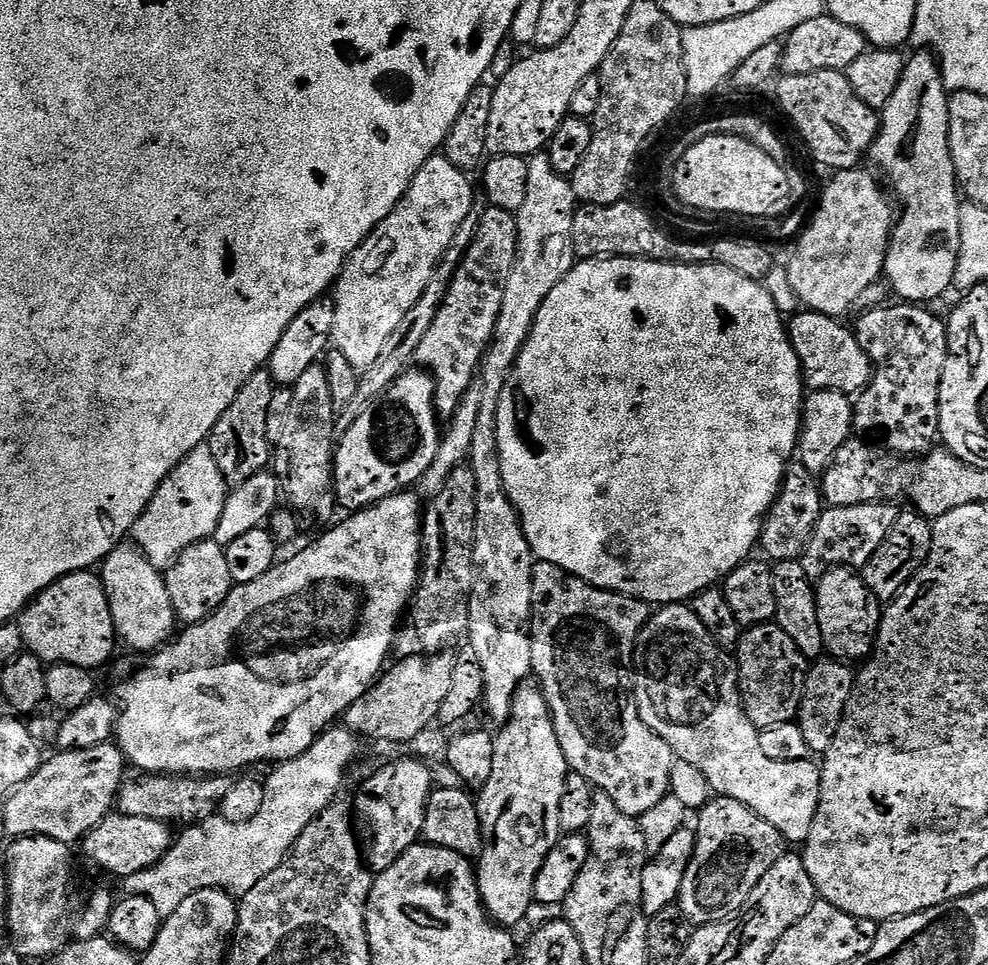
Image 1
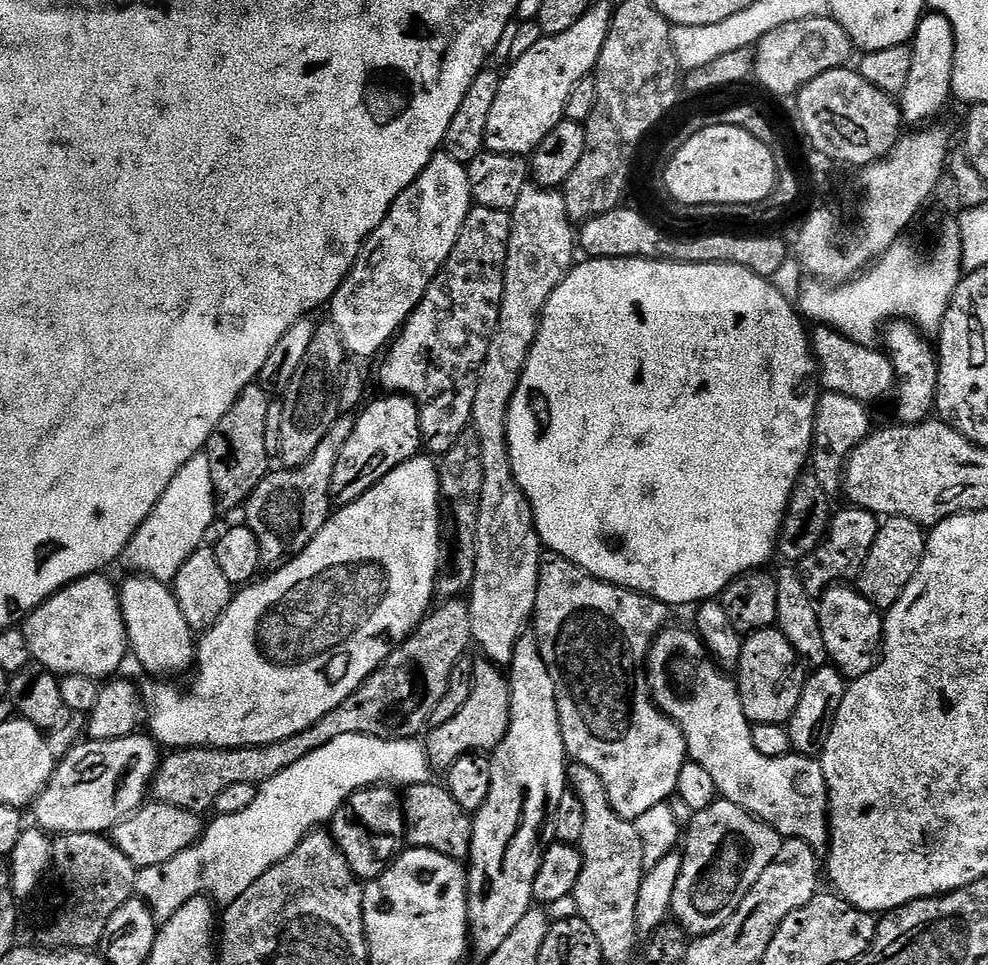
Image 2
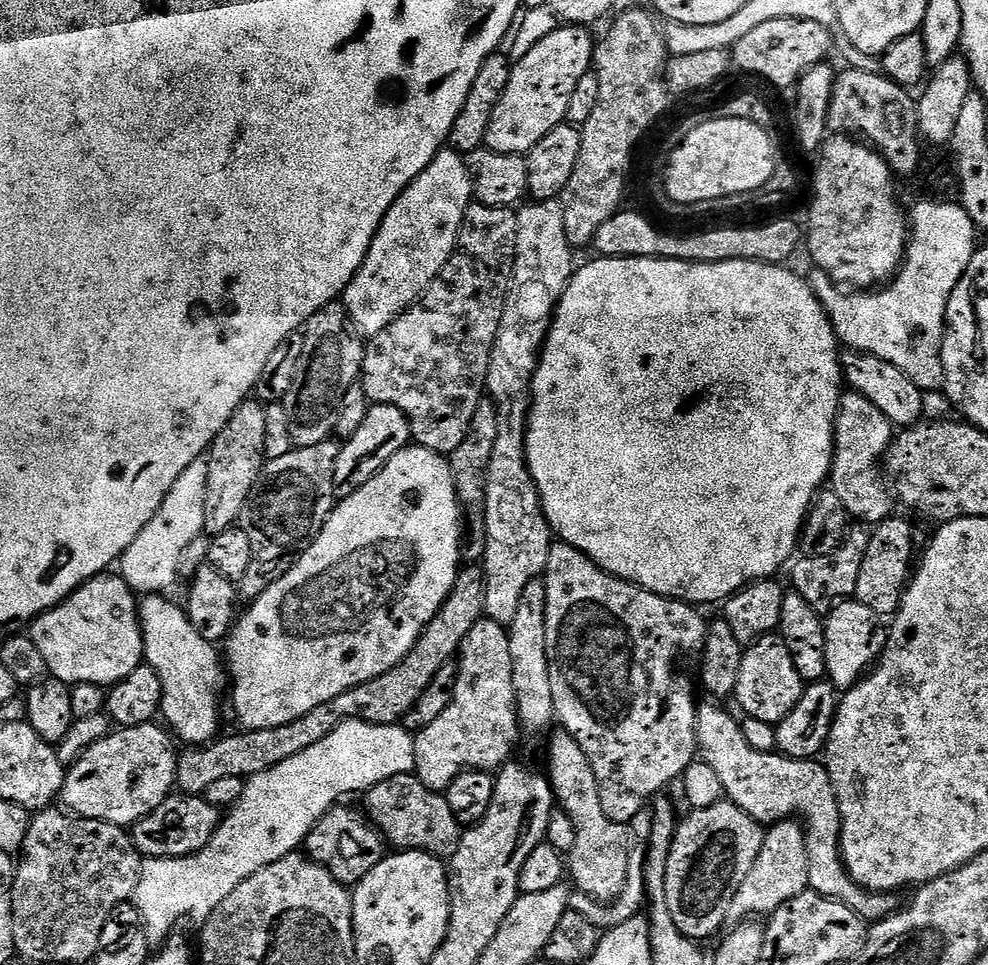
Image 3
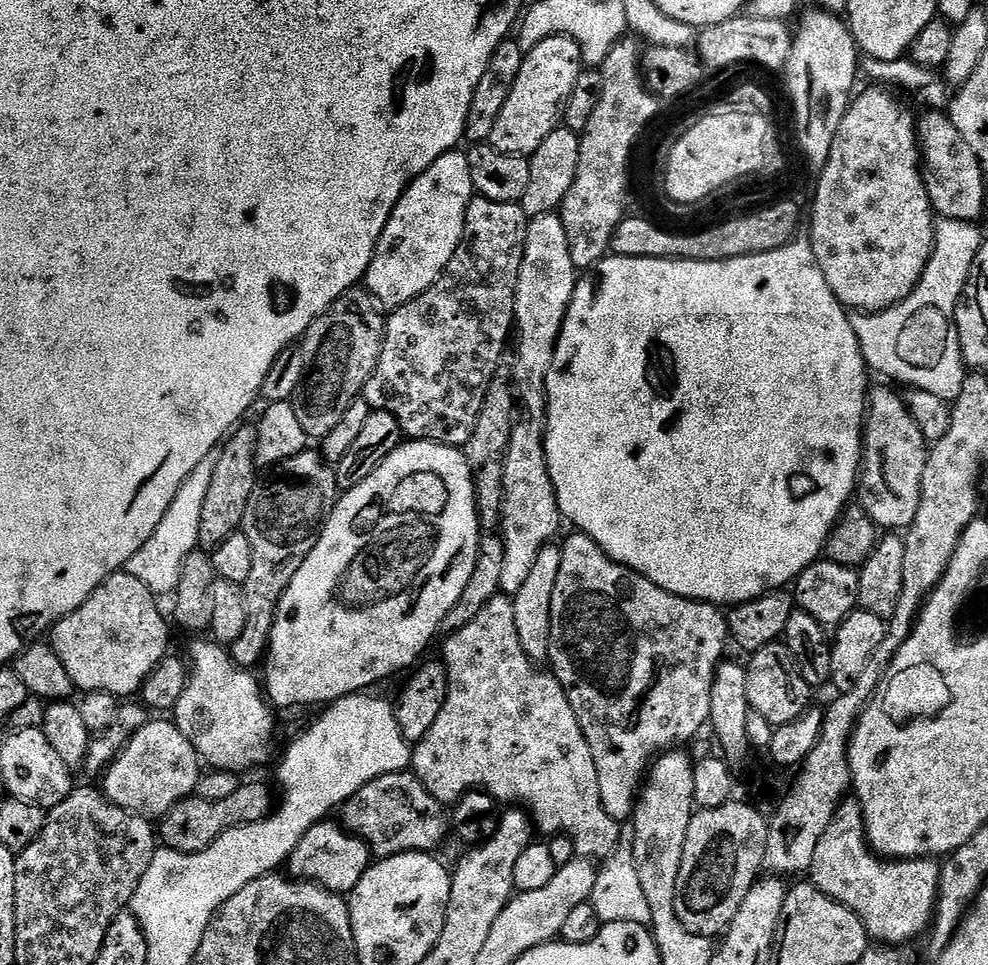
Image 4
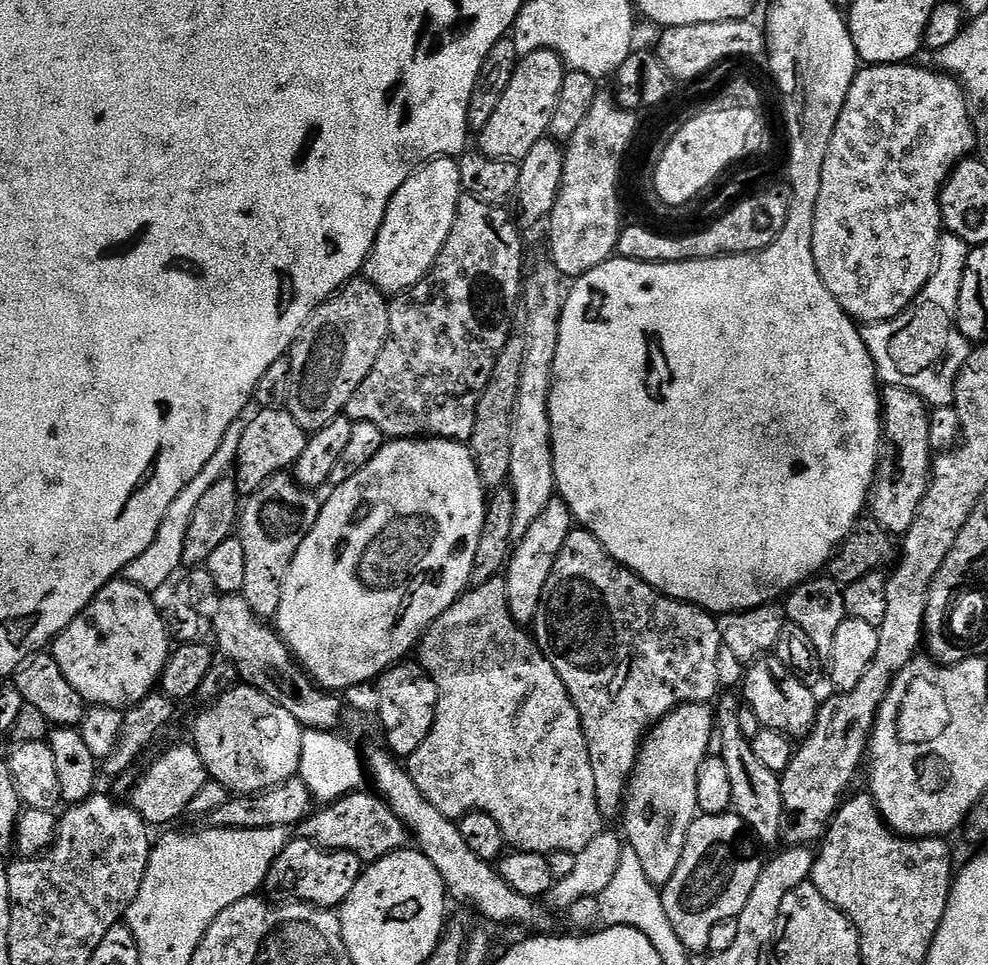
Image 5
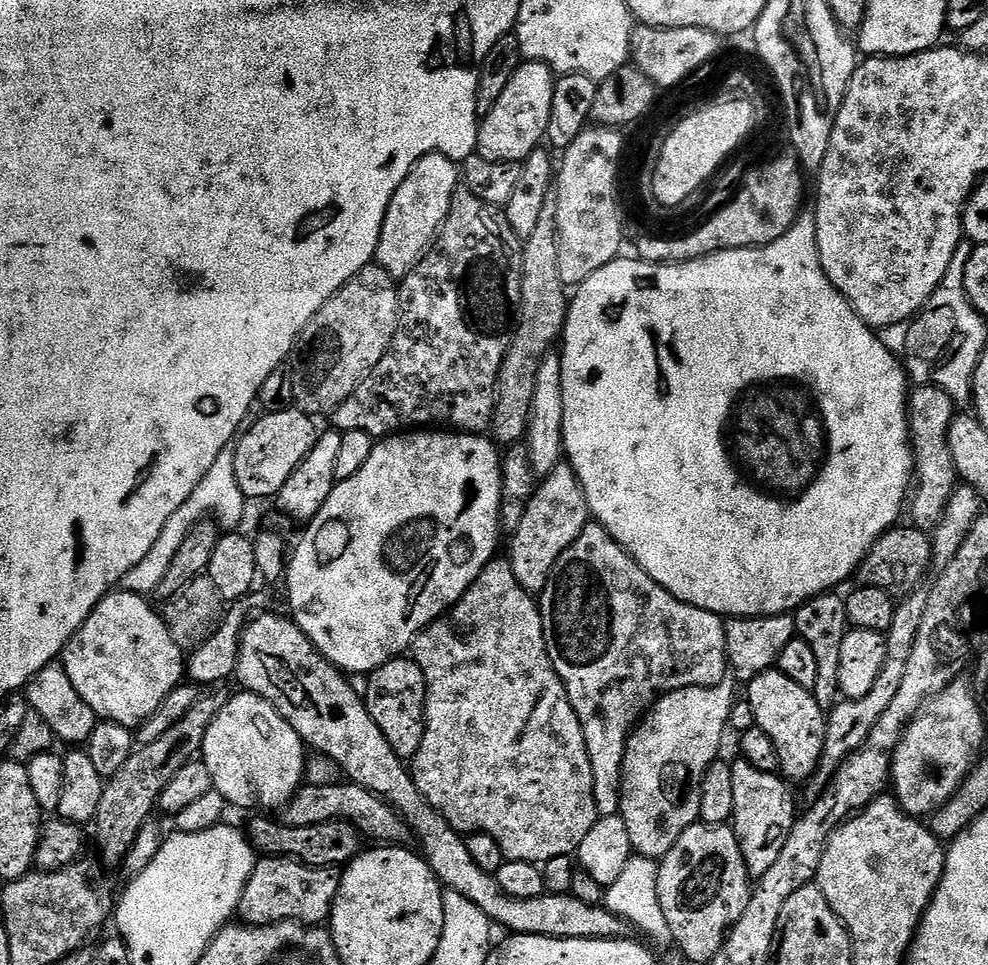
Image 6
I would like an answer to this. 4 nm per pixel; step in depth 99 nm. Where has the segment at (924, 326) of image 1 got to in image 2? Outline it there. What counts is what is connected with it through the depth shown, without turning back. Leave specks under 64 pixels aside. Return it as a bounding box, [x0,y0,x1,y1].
[882,320,940,424]

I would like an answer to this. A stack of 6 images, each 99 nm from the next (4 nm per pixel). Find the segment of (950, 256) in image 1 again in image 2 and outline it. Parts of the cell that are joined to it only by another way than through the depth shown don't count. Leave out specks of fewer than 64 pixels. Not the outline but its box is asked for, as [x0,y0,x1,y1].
[898,11,956,125]

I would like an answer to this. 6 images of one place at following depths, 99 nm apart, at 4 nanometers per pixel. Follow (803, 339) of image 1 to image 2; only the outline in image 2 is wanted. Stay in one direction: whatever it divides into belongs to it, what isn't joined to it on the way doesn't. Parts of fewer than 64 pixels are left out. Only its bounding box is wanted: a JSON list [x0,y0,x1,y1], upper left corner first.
[813,325,898,404]

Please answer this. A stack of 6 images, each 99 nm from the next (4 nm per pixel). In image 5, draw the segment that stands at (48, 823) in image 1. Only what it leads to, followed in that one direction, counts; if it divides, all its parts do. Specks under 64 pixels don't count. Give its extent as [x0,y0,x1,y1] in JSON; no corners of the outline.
[131,743,210,825]

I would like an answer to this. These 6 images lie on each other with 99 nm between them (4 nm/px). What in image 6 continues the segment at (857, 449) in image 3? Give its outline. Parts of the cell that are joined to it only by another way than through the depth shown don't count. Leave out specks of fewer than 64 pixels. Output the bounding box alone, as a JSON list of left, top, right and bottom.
[908,385,958,531]

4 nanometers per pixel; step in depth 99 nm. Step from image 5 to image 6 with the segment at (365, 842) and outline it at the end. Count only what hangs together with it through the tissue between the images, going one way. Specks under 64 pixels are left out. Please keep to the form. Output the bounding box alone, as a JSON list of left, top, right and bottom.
[246,814,362,869]

